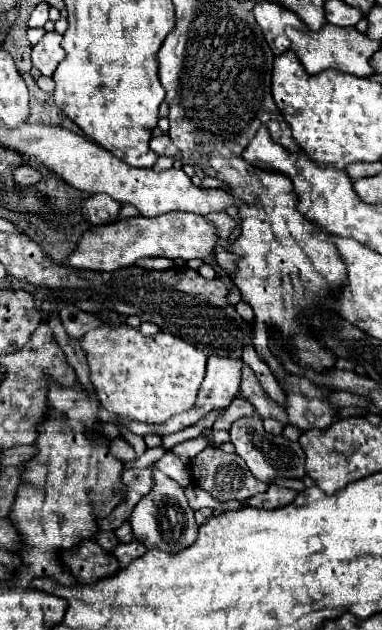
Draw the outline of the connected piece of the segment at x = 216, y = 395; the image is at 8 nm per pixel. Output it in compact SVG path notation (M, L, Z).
M209 357L207 359L207 375L201 383L201 389L199 389L199 395L197 395L197 401L195 405L189 409L189 411L183 411L183 413L177 413L173 415L169 421L165 423L141 423L141 421L133 421L133 419L120 419L121 425L125 425L129 431L137 433L137 435L147 435L147 433L155 433L155 435L169 435L169 433L177 433L185 427L191 427L195 425L199 419L203 419L207 413L211 411L217 411L217 409L225 409L233 399L235 395L239 393L239 383L241 383L241 367L243 367L243 361L241 359L227 359L227 357Z

